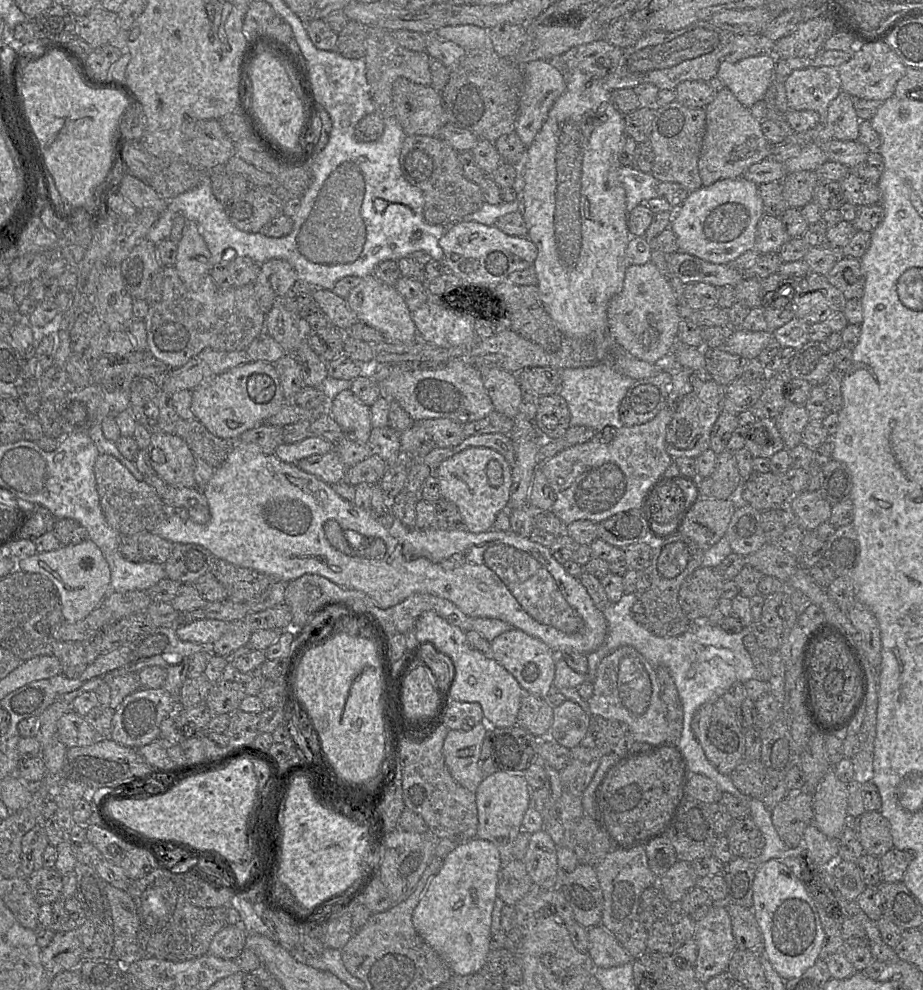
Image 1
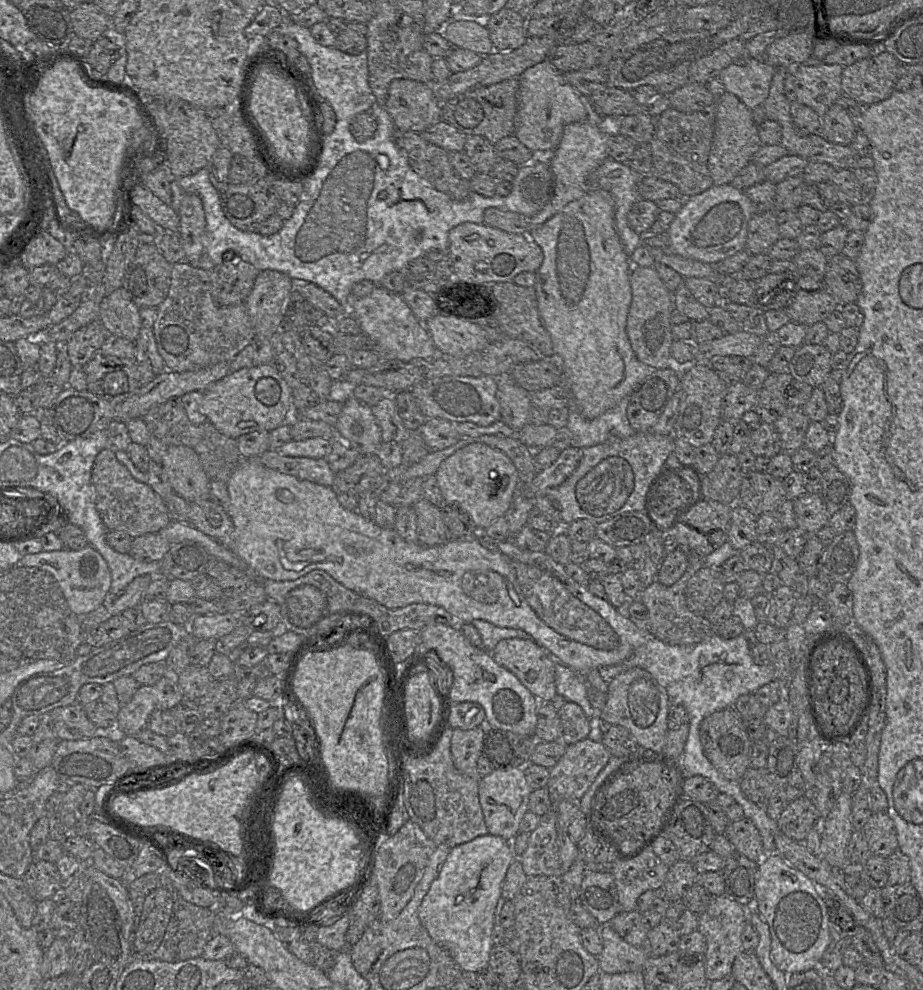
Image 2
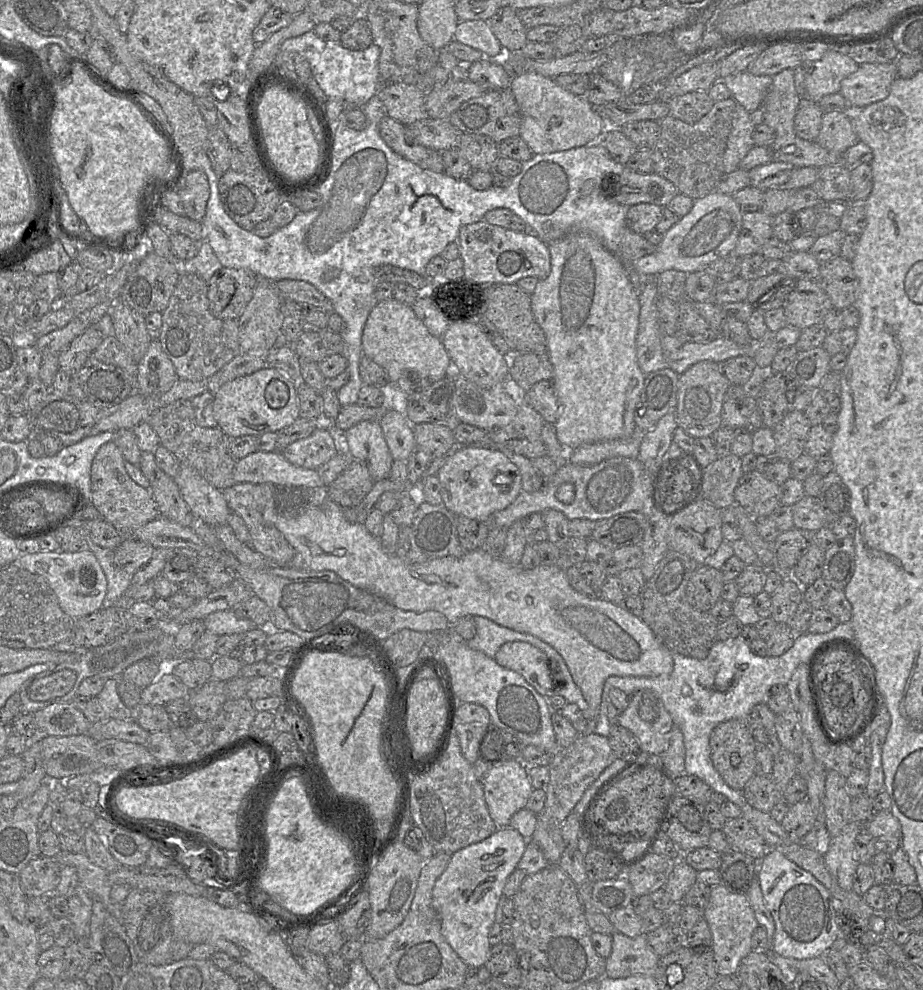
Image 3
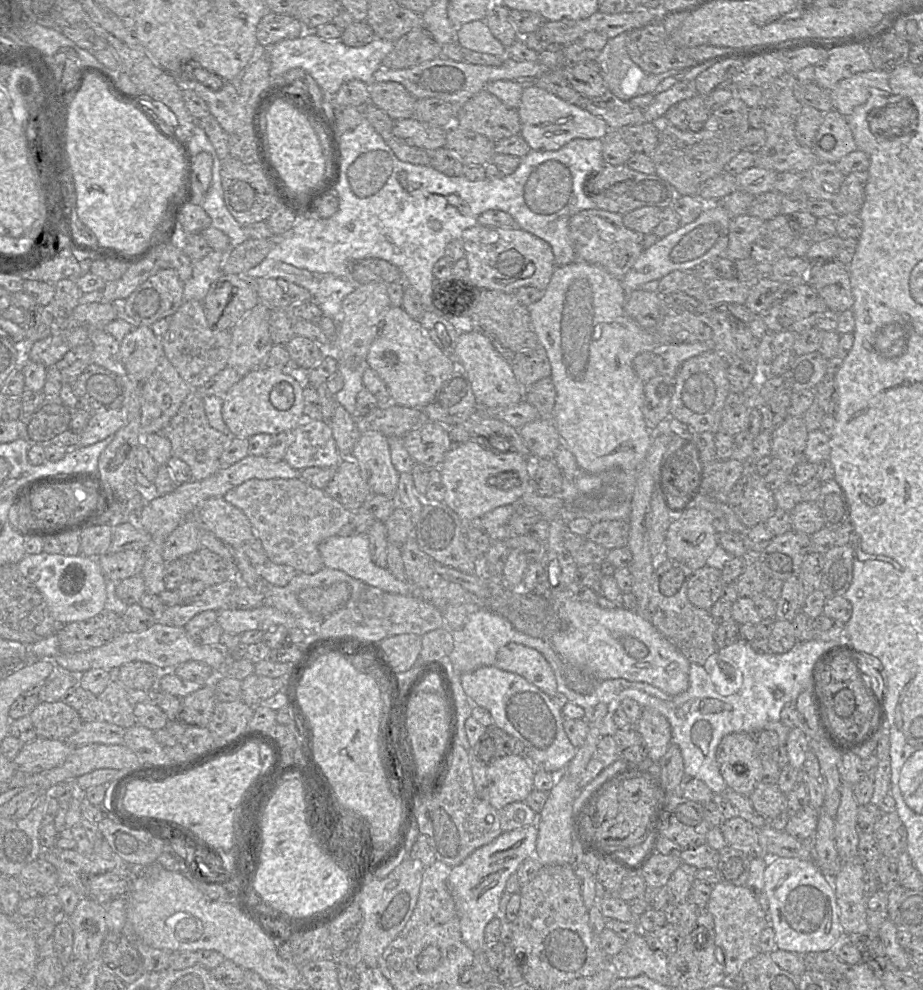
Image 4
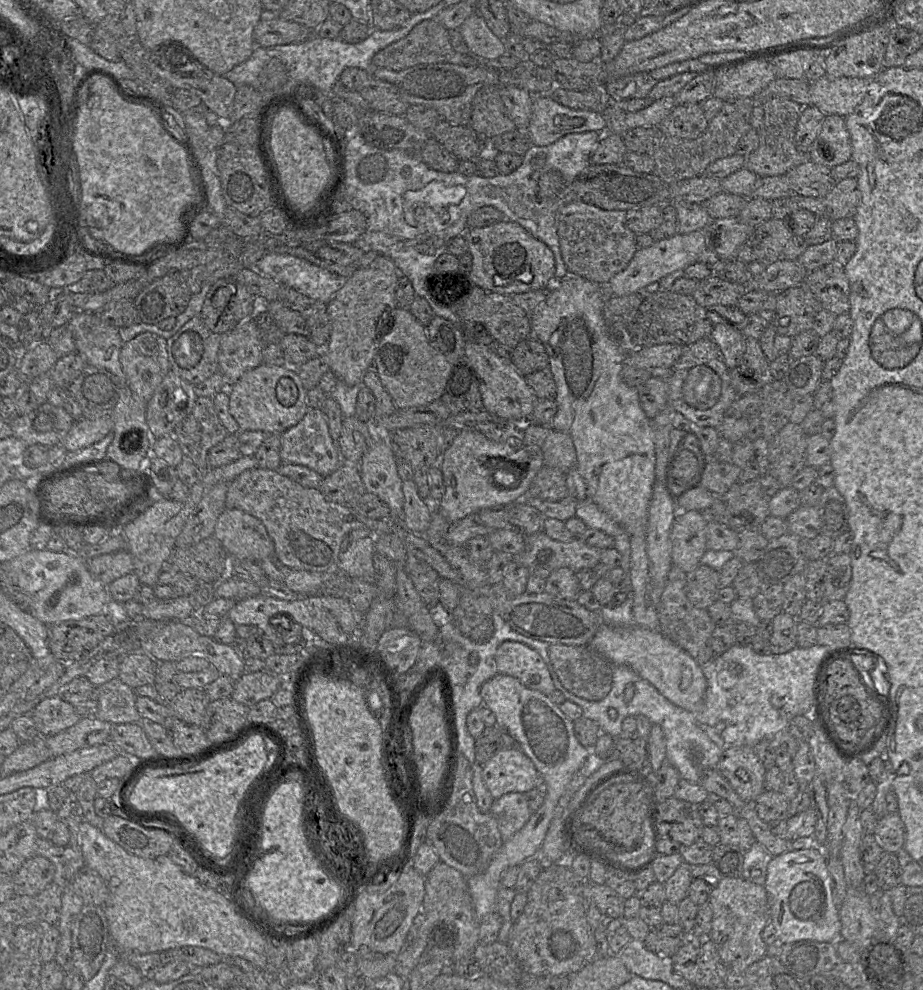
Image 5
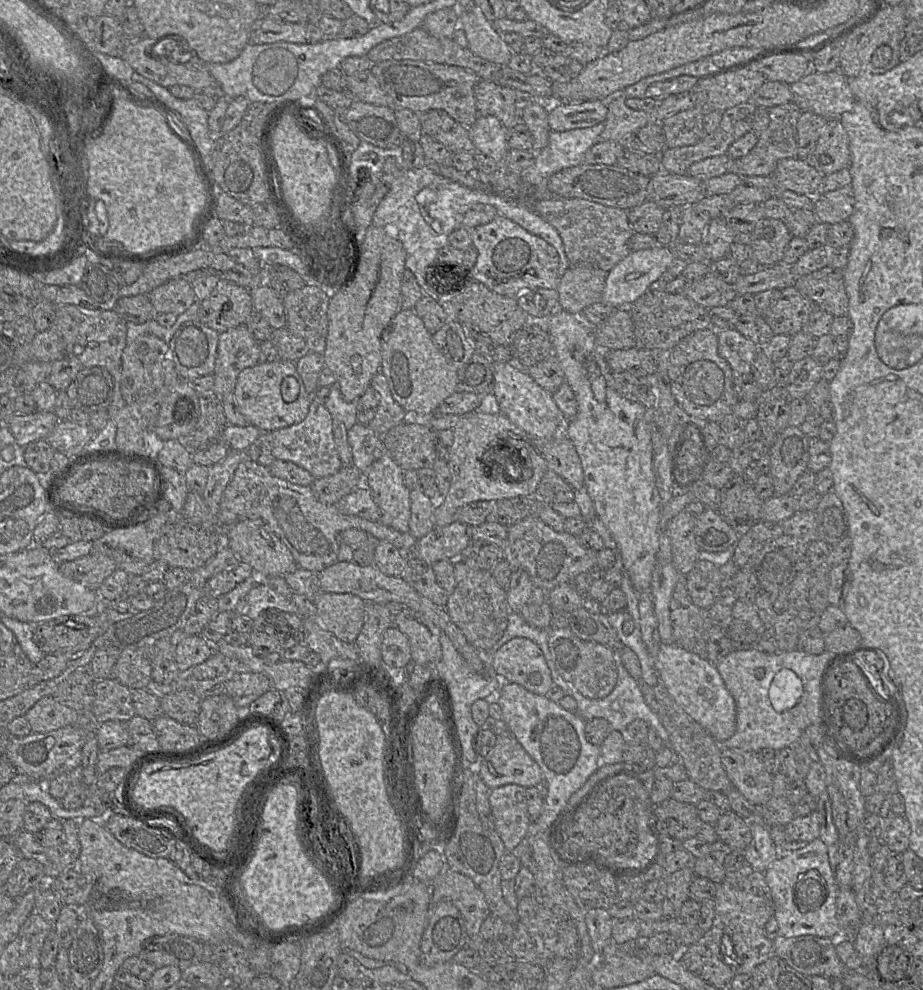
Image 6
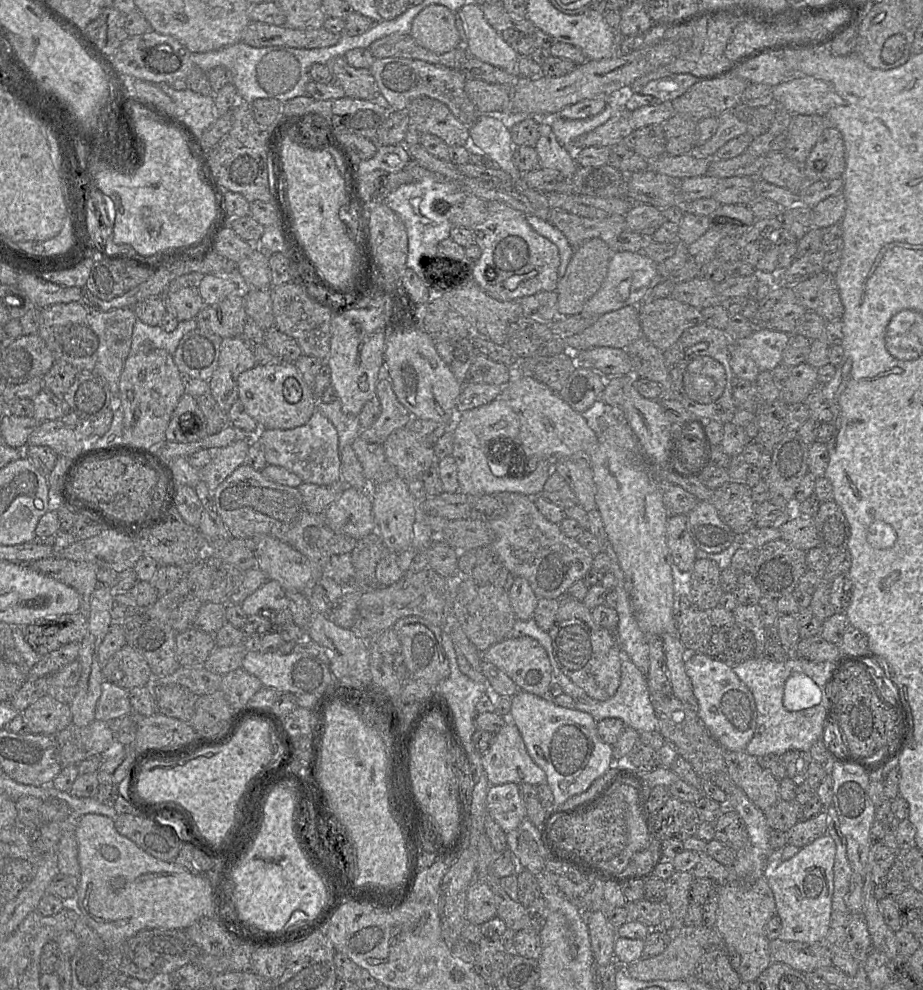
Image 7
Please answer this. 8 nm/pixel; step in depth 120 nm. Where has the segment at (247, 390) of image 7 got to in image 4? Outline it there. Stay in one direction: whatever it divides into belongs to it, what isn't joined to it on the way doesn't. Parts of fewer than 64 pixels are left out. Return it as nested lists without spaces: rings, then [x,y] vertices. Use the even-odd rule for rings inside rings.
[[[265,366],[249,371],[223,396],[222,417],[232,437],[249,439],[257,434],[277,435],[294,430],[304,420],[304,379]]]

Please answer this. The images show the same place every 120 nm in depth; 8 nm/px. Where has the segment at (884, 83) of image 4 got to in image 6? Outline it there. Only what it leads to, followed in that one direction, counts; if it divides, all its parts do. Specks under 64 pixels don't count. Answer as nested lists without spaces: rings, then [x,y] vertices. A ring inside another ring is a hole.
[[[839,70],[811,71],[790,84],[792,102],[802,111],[810,111],[827,120],[839,119],[854,106],[854,96],[848,77]]]

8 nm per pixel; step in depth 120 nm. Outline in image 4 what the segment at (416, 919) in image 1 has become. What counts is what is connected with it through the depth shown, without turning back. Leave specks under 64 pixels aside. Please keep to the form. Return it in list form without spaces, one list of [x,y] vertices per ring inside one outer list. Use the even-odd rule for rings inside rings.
[[[536,823],[504,831],[492,842],[474,850],[459,865],[452,867],[448,888],[459,917],[462,940],[473,952],[484,951],[485,927],[497,915],[510,876],[517,873],[524,860],[534,856],[537,836]]]

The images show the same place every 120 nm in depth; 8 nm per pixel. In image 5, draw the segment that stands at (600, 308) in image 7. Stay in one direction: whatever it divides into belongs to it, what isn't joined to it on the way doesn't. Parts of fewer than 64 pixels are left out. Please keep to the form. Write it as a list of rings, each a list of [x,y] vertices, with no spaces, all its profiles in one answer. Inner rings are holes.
[[[707,228],[687,234],[677,233],[674,236],[655,241],[647,248],[638,249],[624,270],[614,275],[608,283],[608,296],[625,296],[633,293],[643,293],[643,290],[654,282],[678,269],[699,262],[698,257],[707,249]]]

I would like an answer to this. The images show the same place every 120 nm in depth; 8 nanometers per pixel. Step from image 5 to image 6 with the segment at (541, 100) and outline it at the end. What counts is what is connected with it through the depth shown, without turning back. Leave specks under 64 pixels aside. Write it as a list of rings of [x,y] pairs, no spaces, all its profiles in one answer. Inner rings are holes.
[[[606,101],[554,102],[548,105],[550,131],[564,132],[588,128],[606,120]]]

